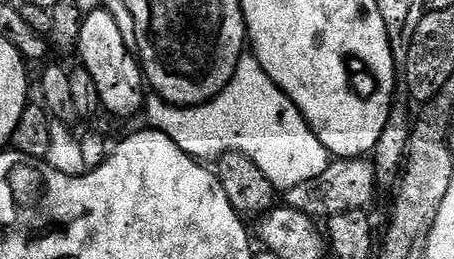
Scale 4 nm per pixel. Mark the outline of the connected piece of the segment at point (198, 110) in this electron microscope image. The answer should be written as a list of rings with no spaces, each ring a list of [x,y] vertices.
[[[253,56],[240,58],[231,82],[217,97],[200,106],[173,106],[158,96],[151,96],[145,102],[146,125],[153,130],[160,130],[181,152],[191,155],[196,160],[218,160],[228,152],[244,154],[265,174],[276,191],[285,192],[310,178],[321,176],[325,172],[329,155],[327,149],[317,140],[310,126],[303,119],[303,114],[283,95],[279,85],[261,68]]]

